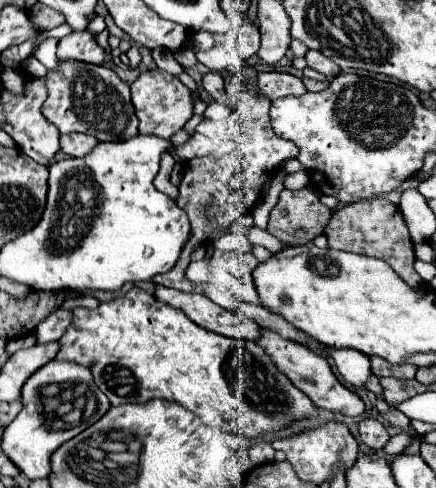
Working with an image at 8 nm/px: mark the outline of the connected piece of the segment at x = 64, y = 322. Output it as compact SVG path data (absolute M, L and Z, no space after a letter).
M55 310L53 314L49 314L33 332L37 344L45 344L45 342L55 342L59 340L67 326L71 324L71 312L69 310Z

